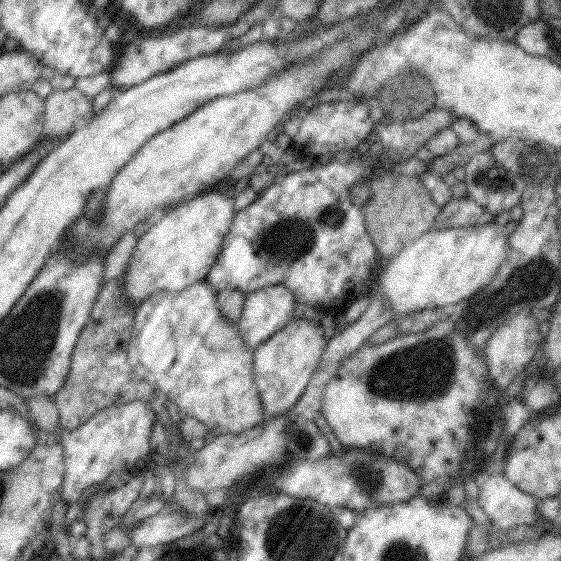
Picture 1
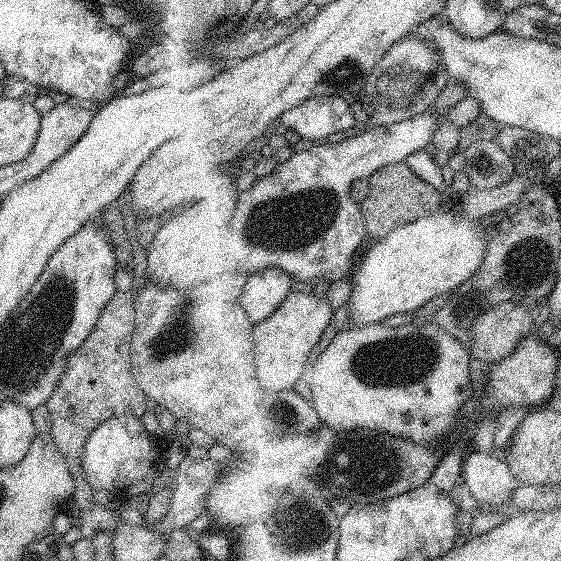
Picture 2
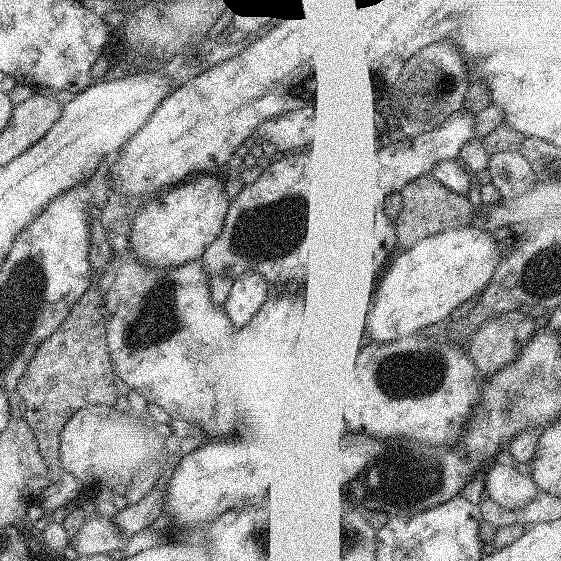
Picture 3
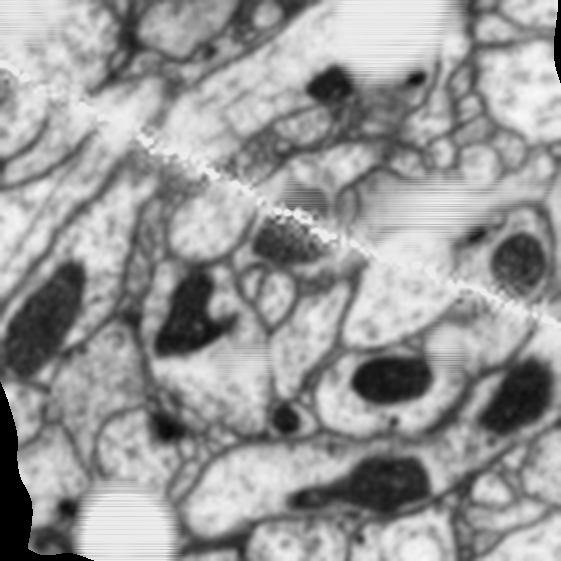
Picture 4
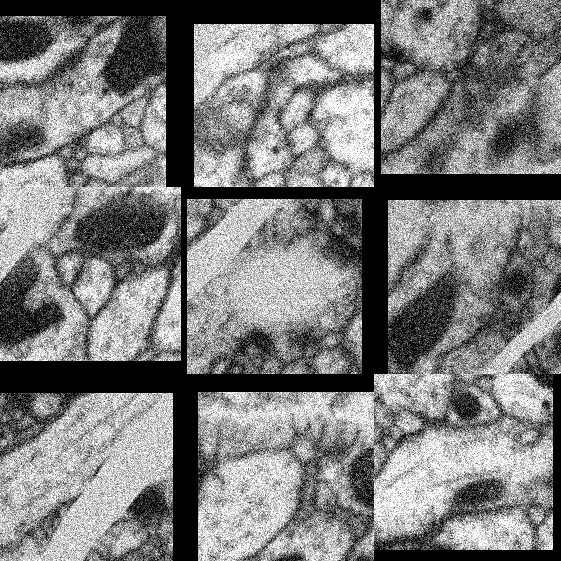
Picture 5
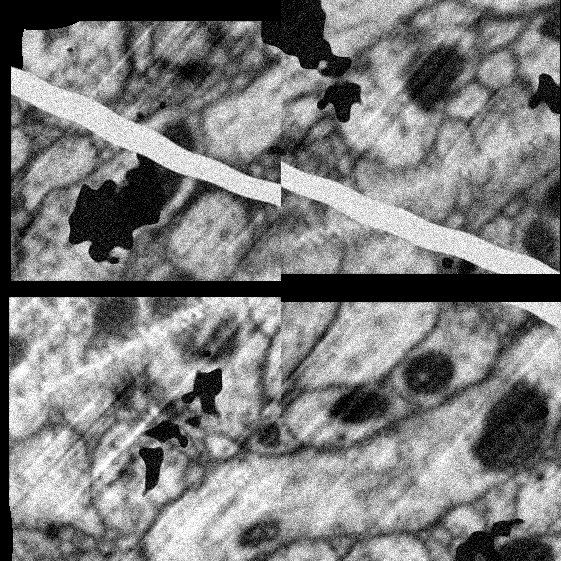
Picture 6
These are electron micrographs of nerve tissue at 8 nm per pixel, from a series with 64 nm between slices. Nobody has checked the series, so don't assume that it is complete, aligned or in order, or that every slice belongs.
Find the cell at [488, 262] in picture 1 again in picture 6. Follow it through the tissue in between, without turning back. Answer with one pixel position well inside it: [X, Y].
[384, 311]

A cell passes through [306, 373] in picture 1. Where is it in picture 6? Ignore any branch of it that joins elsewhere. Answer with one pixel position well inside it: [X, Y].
[306, 313]

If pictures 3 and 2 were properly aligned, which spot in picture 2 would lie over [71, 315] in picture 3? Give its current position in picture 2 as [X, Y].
[99, 327]

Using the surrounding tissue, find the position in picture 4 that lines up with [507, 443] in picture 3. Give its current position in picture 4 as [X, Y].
[498, 447]

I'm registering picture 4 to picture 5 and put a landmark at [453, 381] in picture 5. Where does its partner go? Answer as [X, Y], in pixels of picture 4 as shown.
[268, 392]

